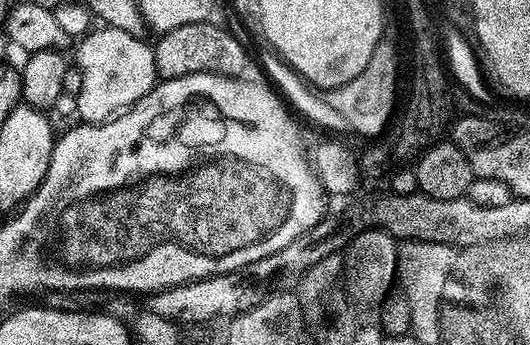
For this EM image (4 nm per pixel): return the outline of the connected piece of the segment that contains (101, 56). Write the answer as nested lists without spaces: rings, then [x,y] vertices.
[[[107,27],[93,28],[79,38],[74,61],[82,71],[82,87],[76,93],[76,117],[83,124],[98,125],[101,121],[112,120],[156,86],[156,54],[153,46],[142,38]]]

